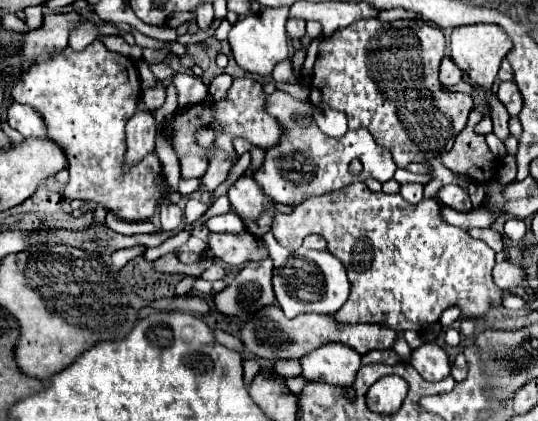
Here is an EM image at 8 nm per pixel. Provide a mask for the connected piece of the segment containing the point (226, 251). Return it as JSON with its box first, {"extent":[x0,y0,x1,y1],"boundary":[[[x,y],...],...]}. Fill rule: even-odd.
{"extent":[200,231,268,265],"boundary":[[[244,231],[240,235],[210,233],[208,245],[200,259],[222,259],[228,265],[244,265],[248,261],[260,261],[266,257],[268,249],[264,249],[264,241]]]}

